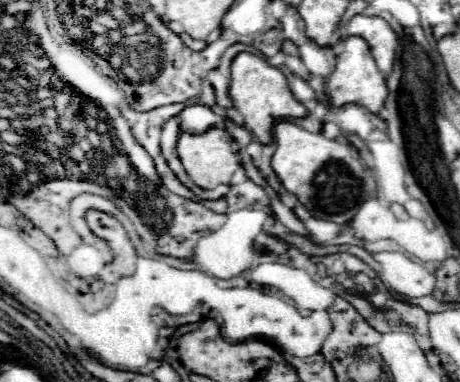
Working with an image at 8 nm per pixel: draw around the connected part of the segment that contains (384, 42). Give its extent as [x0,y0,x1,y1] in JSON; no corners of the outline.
[345,16,397,72]

